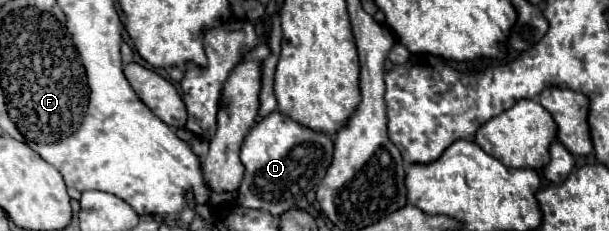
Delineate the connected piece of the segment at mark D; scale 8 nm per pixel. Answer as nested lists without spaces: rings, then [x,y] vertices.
[[[273,112],[251,128],[247,134],[241,160],[245,166],[245,178],[239,186],[237,204],[257,210],[267,210],[271,214],[285,214],[295,208],[309,190],[315,190],[323,180],[333,158],[333,140],[321,132],[307,130],[293,122],[291,118]]]

